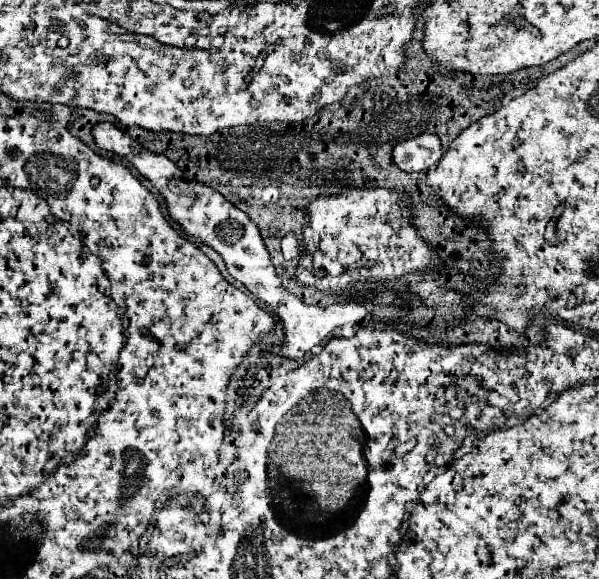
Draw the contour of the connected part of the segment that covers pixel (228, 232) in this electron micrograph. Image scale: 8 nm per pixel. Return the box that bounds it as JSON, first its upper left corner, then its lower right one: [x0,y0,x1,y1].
[93,123,367,359]

